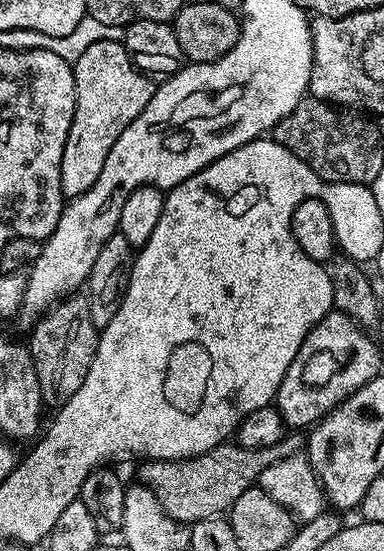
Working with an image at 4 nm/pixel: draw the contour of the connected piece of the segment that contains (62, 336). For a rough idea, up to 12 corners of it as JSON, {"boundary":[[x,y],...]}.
{"boundary":[[87,297],[57,302],[33,326],[43,405],[65,406],[96,355]]}

